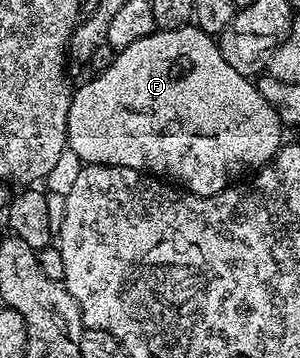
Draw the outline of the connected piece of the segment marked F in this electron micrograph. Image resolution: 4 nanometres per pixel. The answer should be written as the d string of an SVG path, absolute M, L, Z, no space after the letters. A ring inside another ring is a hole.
M194 25L178 27L172 31L156 30L152 35L141 37L140 40L120 50L114 61L104 71L98 72L91 78L95 79L89 80L80 91L78 88L72 94L67 122L67 146L87 165L107 163L111 167L138 167L156 177L166 177L178 186L192 191L194 195L216 195L232 181L242 180L248 173L254 173L266 165L279 152L284 142L284 124L279 122L277 113L271 108L269 101L261 97L261 93L248 76L237 73L237 69L233 69L233 65L225 61L218 42L212 36L206 35L200 27Z

